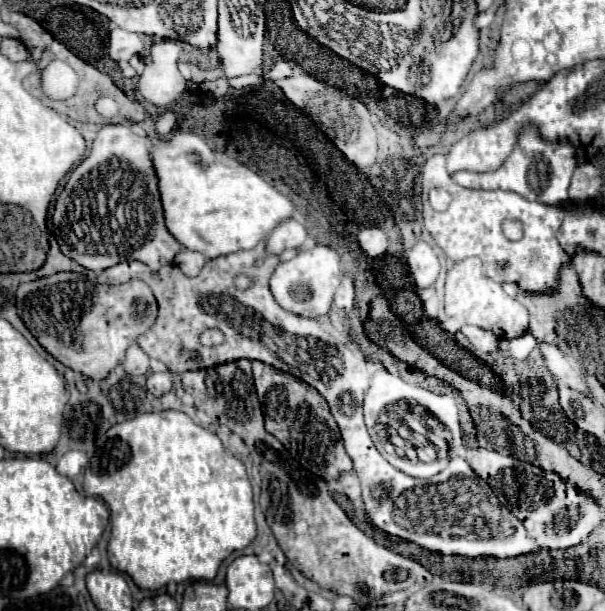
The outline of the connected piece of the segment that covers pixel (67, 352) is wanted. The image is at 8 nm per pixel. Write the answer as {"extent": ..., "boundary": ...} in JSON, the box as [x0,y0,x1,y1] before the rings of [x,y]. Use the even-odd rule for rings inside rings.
{"extent":[16,272,156,380],"boundary":[[[58,272],[20,284],[16,310],[48,354],[92,380],[106,378],[122,362],[126,348],[136,342],[136,336],[156,320],[156,300],[142,280],[106,286],[96,284],[88,274],[76,272]]]}

